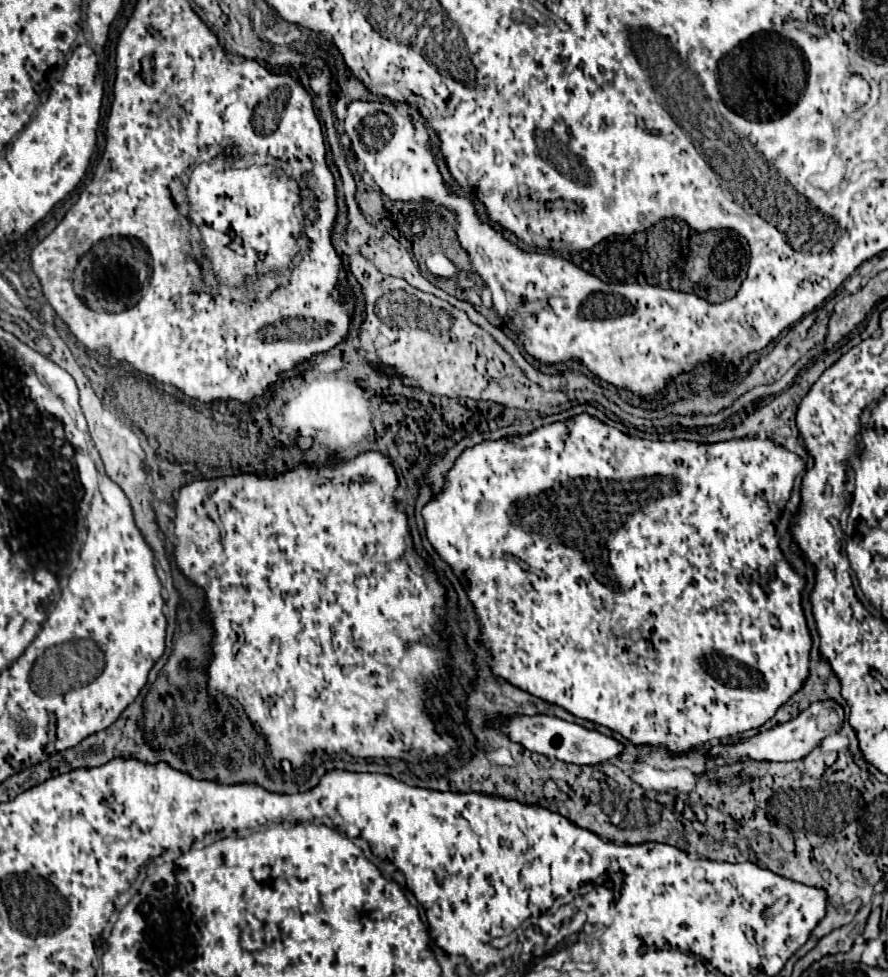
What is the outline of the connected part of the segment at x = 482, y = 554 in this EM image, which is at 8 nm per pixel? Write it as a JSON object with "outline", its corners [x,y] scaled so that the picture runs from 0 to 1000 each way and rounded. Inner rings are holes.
{"outline":[[[650,424],[636,432],[623,432],[616,436],[609,436],[596,444],[589,446],[575,446],[575,448],[562,448],[562,450],[544,450],[530,459],[524,459],[517,469],[512,471],[510,479],[503,481],[501,491],[499,491],[499,499],[497,504],[488,506],[488,510],[476,518],[474,526],[476,526],[476,534],[479,534],[479,547],[481,553],[485,555],[485,559],[490,561],[490,565],[497,569],[499,575],[503,575],[510,583],[510,588],[517,592],[517,596],[521,598],[526,612],[533,618],[535,624],[535,633],[542,645],[542,659],[551,665],[551,684],[557,692],[566,694],[569,698],[578,700],[580,704],[587,704],[618,721],[632,723],[639,729],[643,729],[650,735],[684,743],[686,747],[699,751],[704,757],[708,757],[713,764],[735,764],[735,766],[751,766],[751,770],[756,774],[767,774],[771,770],[776,770],[778,766],[792,764],[796,757],[803,755],[823,755],[830,753],[834,749],[848,747],[848,745],[857,745],[864,737],[868,737],[873,733],[873,729],[877,727],[877,723],[882,723],[895,708],[900,708],[907,700],[907,696],[911,694],[911,667],[916,661],[909,637],[907,637],[907,628],[902,622],[902,606],[909,598],[909,594],[898,588],[898,583],[893,583],[893,579],[886,575],[882,563],[877,561],[877,551],[875,551],[875,542],[873,542],[873,532],[875,532],[875,524],[880,524],[884,520],[884,516],[889,514],[891,502],[893,502],[893,491],[895,487],[907,479],[907,471],[902,467],[898,467],[895,463],[873,454],[866,448],[825,448],[825,450],[814,450],[814,452],[803,452],[803,454],[792,454],[792,452],[783,452],[783,450],[758,450],[758,452],[747,452],[747,450],[722,450],[722,448],[708,448],[706,444],[702,444],[699,440],[679,434],[675,428],[666,426],[666,424]],[[731,653],[740,653],[738,659],[731,657]]]}

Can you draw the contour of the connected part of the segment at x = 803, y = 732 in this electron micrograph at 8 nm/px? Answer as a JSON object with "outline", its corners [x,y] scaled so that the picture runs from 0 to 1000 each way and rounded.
{"outline":[[[922,716],[916,719],[911,725],[907,725],[898,735],[877,741],[864,749],[857,749],[843,757],[834,757],[825,764],[805,764],[801,768],[801,774],[812,774],[814,778],[828,780],[828,778],[866,778],[866,780],[880,780],[880,778],[900,778],[904,774],[909,774],[913,768],[918,768],[922,764],[922,759],[927,755],[931,755],[934,751],[940,751],[952,739],[952,727],[947,721],[943,721],[940,716]]]}

